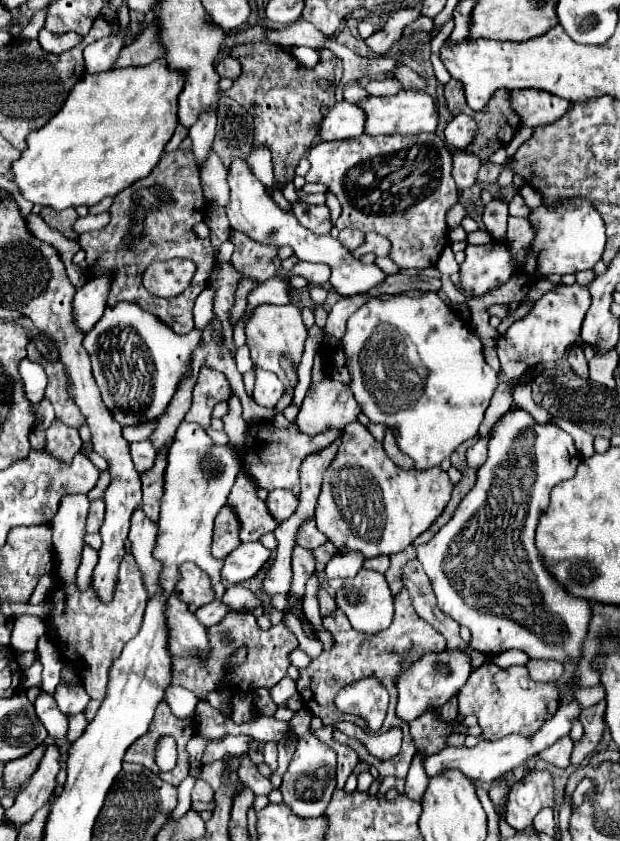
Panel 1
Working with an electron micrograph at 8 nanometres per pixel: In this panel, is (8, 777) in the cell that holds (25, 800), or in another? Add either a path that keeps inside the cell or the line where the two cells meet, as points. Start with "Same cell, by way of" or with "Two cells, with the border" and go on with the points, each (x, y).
Two cells, with the border (15, 793), (24, 788), (31, 779), (47, 746)

